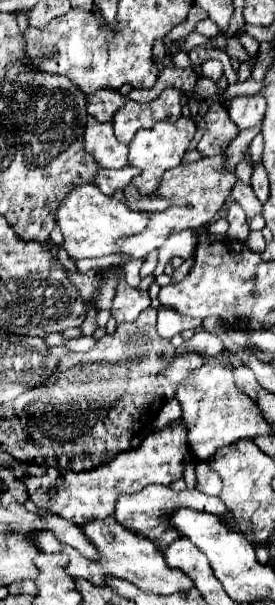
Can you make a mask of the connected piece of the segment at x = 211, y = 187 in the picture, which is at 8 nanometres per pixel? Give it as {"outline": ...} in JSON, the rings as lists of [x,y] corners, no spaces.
{"outline":[[[212,156],[212,158],[200,158],[192,164],[182,164],[164,172],[164,178],[160,180],[160,186],[156,188],[154,198],[164,198],[172,206],[164,212],[150,212],[150,222],[142,232],[120,238],[120,242],[116,242],[120,250],[118,254],[122,258],[146,258],[148,252],[162,246],[170,234],[182,232],[184,228],[198,230],[206,222],[210,222],[216,216],[216,212],[224,206],[234,182],[238,180],[234,172],[224,172],[224,162],[226,162],[226,156]]]}

